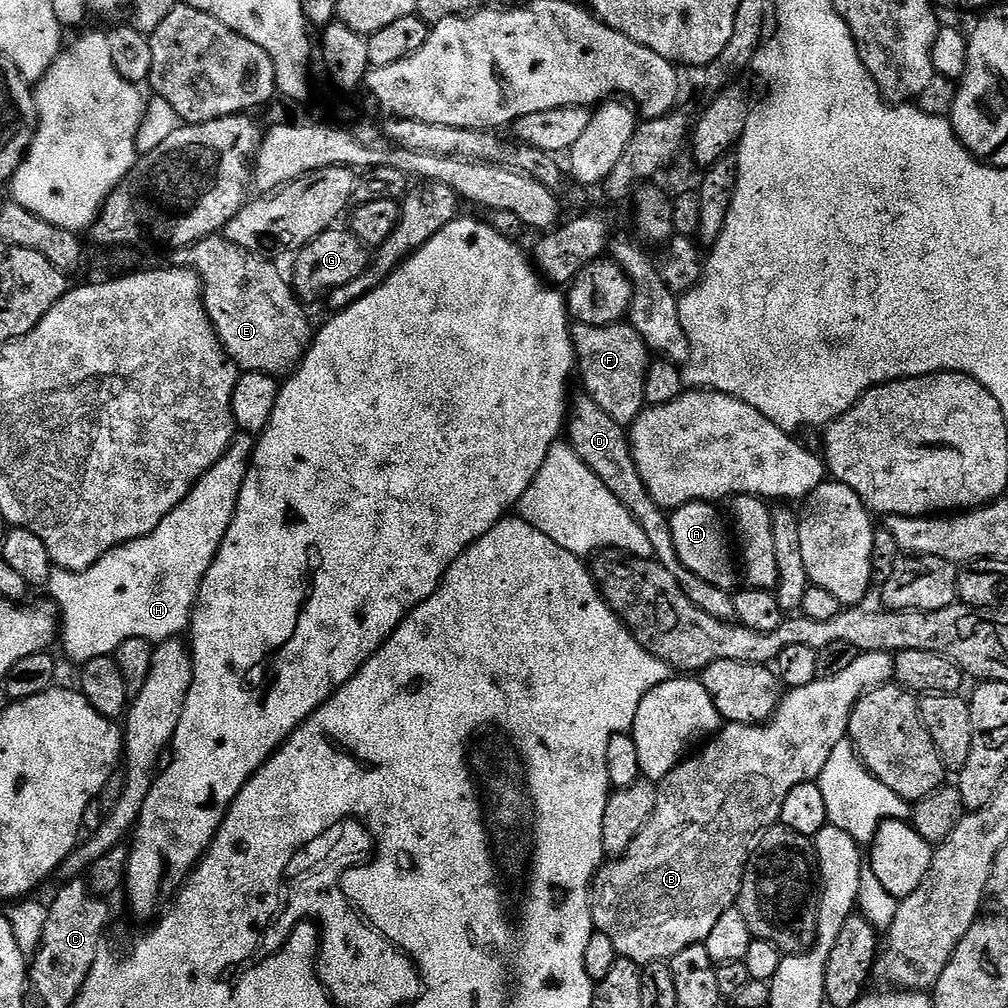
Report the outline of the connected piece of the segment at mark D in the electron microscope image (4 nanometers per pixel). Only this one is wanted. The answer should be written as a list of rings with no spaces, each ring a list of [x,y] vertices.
[[[580,394],[577,400],[575,397],[571,401],[566,417],[566,440],[572,445],[574,454],[578,454],[578,458],[582,458],[582,462],[586,462],[586,466],[590,466],[594,474],[598,474],[602,486],[606,486],[606,490],[610,490],[610,494],[614,494],[614,498],[618,498],[618,502],[626,506],[626,510],[630,510],[630,518],[634,518],[634,522],[638,522],[638,526],[642,526],[646,533],[653,557],[659,564],[666,566],[670,574],[674,574],[678,586],[682,586],[682,594],[686,594],[686,598],[690,598],[690,602],[694,602],[698,610],[710,614],[710,618],[725,622],[735,621],[736,602],[733,593],[727,588],[710,586],[710,582],[698,578],[693,572],[686,570],[686,566],[682,566],[678,550],[674,550],[674,534],[670,530],[669,513],[660,508],[654,498],[650,498],[632,457],[632,441],[625,425],[614,422],[614,418],[610,418],[610,414],[606,414],[606,410],[602,410],[602,406],[594,402],[594,398]]]

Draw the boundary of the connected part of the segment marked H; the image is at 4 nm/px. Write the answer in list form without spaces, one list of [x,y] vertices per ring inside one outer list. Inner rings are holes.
[[[237,434],[226,454],[222,454],[222,458],[218,458],[218,462],[192,487],[188,497],[170,514],[166,514],[166,518],[162,518],[158,526],[154,526],[149,536],[112,548],[102,558],[98,558],[94,566],[81,572],[53,567],[46,591],[52,595],[51,603],[58,609],[64,652],[76,666],[83,666],[94,658],[112,656],[118,646],[126,642],[126,638],[146,638],[159,642],[179,637],[189,631],[192,610],[198,603],[206,570],[210,570],[222,546],[222,538],[226,538],[226,530],[230,530],[238,494],[242,494],[242,482],[246,482],[255,448],[256,440],[251,435]]]

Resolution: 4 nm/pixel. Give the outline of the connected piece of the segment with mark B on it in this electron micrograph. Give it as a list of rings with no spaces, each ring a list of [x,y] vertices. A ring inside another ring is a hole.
[[[861,652],[842,674],[822,676],[810,686],[791,689],[767,724],[725,723],[703,745],[704,752],[697,751],[681,760],[673,772],[659,781],[656,809],[650,814],[650,822],[642,826],[642,834],[630,842],[630,850],[624,856],[609,859],[592,880],[592,922],[595,931],[614,942],[617,957],[643,966],[671,961],[686,946],[703,944],[718,918],[739,901],[744,871],[760,837],[780,824],[786,794],[794,786],[819,781],[822,766],[826,766],[834,746],[848,735],[854,706],[866,694],[893,683],[895,674],[893,653]]]

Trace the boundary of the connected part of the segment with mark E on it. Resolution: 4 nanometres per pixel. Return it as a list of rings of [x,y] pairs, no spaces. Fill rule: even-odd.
[[[222,234],[207,236],[188,248],[179,249],[175,256],[177,265],[187,266],[199,276],[206,314],[218,334],[220,345],[236,363],[237,369],[284,378],[300,367],[305,354],[308,353],[308,347],[312,344],[314,324],[312,328],[307,314],[304,313],[305,305],[296,295],[289,277],[285,273],[283,276],[268,261],[271,259],[246,250],[242,246],[234,246],[234,242],[230,242]]]

